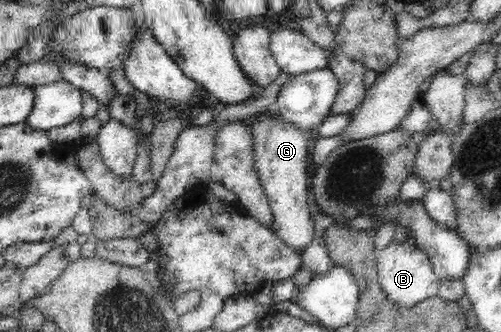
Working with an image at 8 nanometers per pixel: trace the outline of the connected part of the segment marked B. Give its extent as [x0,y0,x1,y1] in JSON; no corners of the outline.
[376,238,442,309]

